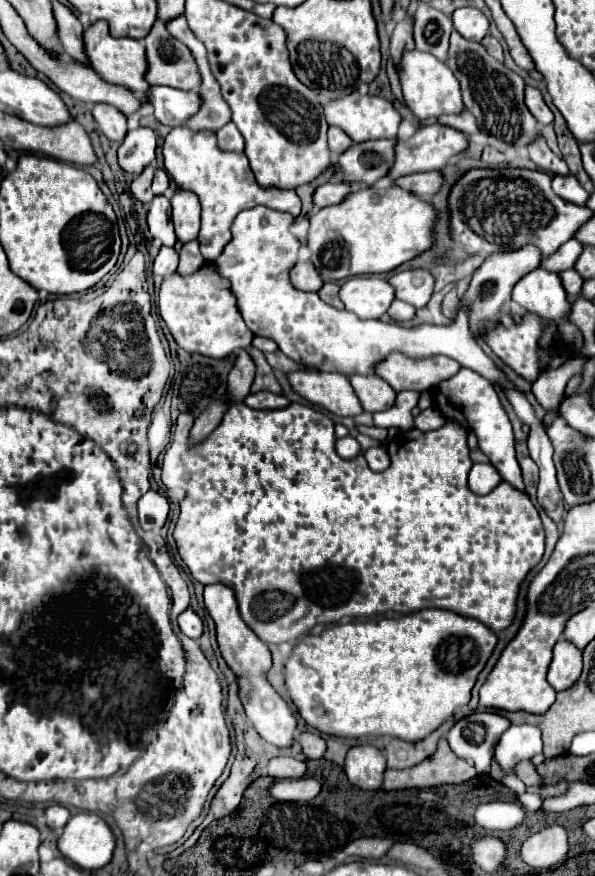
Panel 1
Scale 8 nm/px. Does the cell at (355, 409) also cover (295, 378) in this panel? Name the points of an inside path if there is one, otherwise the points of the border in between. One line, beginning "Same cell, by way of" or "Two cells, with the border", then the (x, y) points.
Same cell, by way of (344, 390), (304, 376)

